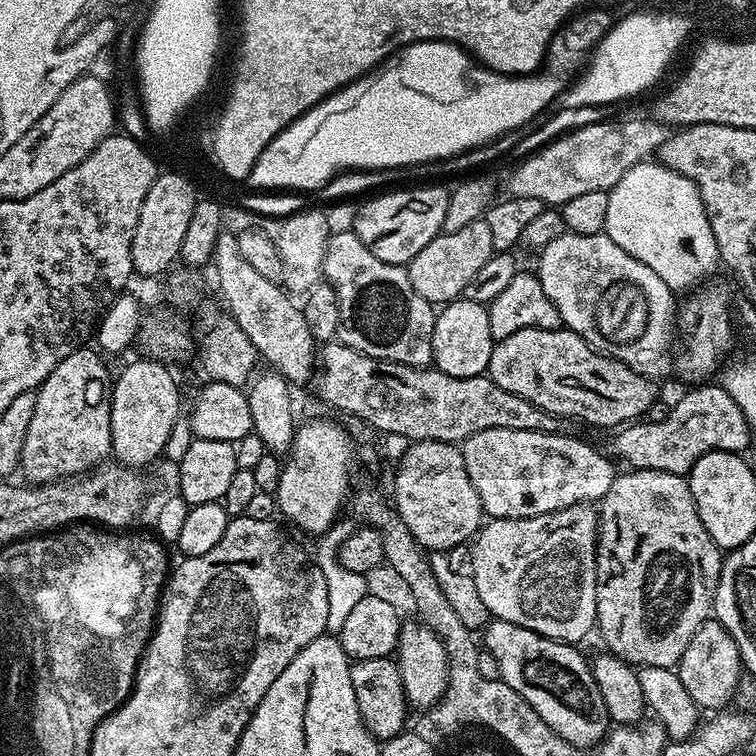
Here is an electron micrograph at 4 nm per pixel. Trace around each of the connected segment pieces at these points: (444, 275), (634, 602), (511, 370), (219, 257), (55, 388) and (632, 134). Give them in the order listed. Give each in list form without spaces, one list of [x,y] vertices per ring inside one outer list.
[[[481,218],[466,222],[462,230],[441,231],[440,235],[426,242],[426,246],[418,250],[418,254],[414,254],[406,269],[414,290],[433,306],[443,306],[464,296],[466,286],[474,282],[478,270],[482,270],[482,266],[490,262],[493,254],[494,237],[490,235],[490,226]]]
[[[624,470],[616,477],[604,499],[598,504],[598,531],[596,533],[596,622],[598,633],[604,639],[603,647],[612,655],[625,660],[627,664],[639,667],[666,667],[675,669],[680,663],[682,654],[686,654],[686,646],[690,646],[690,638],[698,634],[698,626],[710,619],[716,602],[716,587],[720,577],[722,550],[710,538],[706,526],[702,526],[702,518],[696,509],[692,491],[687,479],[669,472],[658,470]]]
[[[527,328],[518,330],[492,345],[486,373],[502,390],[534,402],[551,416],[585,420],[600,428],[612,428],[636,422],[658,399],[649,377],[638,374],[629,364],[614,360],[591,348],[578,334],[567,328]]]
[[[231,231],[221,232],[218,242],[216,243],[216,254],[214,257],[214,269],[216,268],[216,280],[220,283],[220,292],[224,295],[224,300],[228,303],[228,308],[232,311],[231,319],[254,342],[257,353],[262,357],[271,369],[279,372],[289,385],[304,384],[313,379],[314,373],[318,368],[318,341],[312,336],[306,324],[301,305],[295,304],[293,297],[277,281],[270,278],[262,278],[246,258],[238,250],[236,236]]]
[[[81,346],[77,352],[71,352],[66,358],[62,358],[62,362],[58,362],[58,366],[54,366],[54,370],[47,378],[41,382],[39,388],[36,389],[36,401],[34,402],[34,414],[30,417],[30,426],[26,429],[26,442],[22,446],[22,458],[20,459],[20,468],[22,476],[24,472],[25,481],[31,482],[33,485],[49,484],[55,480],[63,480],[64,477],[78,476],[80,473],[91,472],[97,466],[105,463],[104,455],[107,457],[112,451],[112,435],[110,434],[110,402],[112,401],[112,386],[114,383],[113,373],[108,373],[108,368],[104,365],[105,357],[99,351],[93,350],[91,347]]]
[[[605,118],[590,126],[575,128],[563,136],[525,155],[524,161],[508,180],[509,197],[538,198],[545,206],[563,206],[582,194],[608,192],[635,164],[643,164],[651,154],[659,153],[668,141],[669,125],[655,118],[648,120],[611,120]]]

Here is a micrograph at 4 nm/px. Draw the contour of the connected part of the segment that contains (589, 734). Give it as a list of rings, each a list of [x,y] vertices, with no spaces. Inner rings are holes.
[[[496,622],[489,623],[482,635],[483,647],[494,654],[498,662],[500,679],[534,706],[538,718],[542,718],[554,734],[579,748],[593,747],[608,735],[610,721],[606,702],[602,702],[602,690],[598,690],[598,682],[594,682],[591,663],[586,656],[584,660],[579,647],[547,640],[542,634],[525,628],[515,629],[514,642],[498,644],[498,637],[510,636],[510,632]]]

